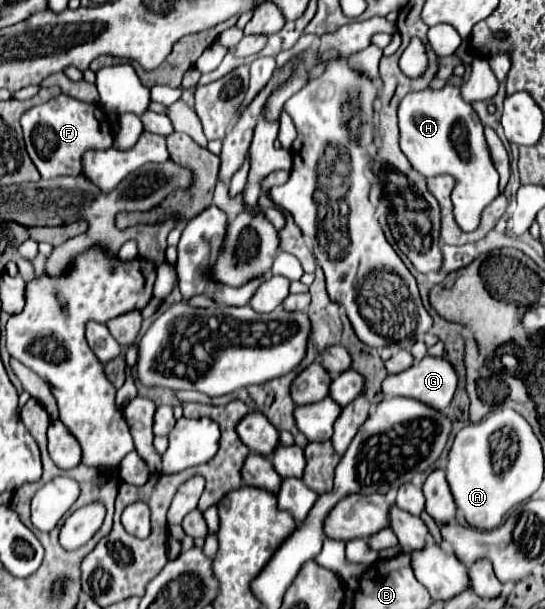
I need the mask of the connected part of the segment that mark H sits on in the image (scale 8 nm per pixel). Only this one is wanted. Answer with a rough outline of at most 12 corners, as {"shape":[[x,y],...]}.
{"shape":[[460,88],[406,94],[400,148],[426,178],[450,174],[472,232],[500,196],[484,126]]}

